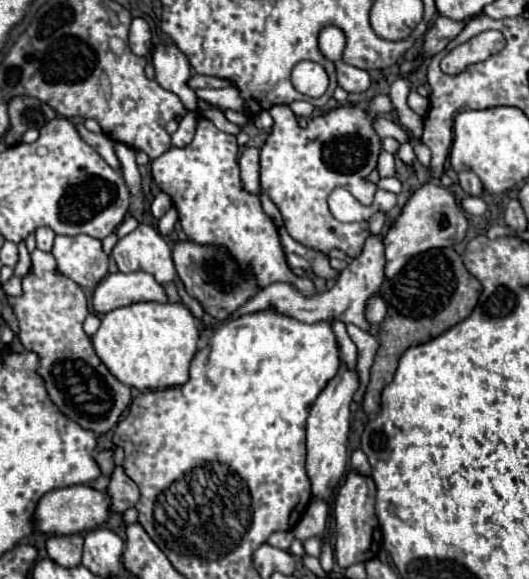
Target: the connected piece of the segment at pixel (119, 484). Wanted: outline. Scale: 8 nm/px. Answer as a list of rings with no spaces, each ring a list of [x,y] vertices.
[[[115,468],[111,474],[111,482],[107,486],[107,494],[111,498],[111,512],[123,512],[127,508],[133,508],[135,502],[139,500],[139,488],[135,482],[131,482],[125,474],[123,468]]]

